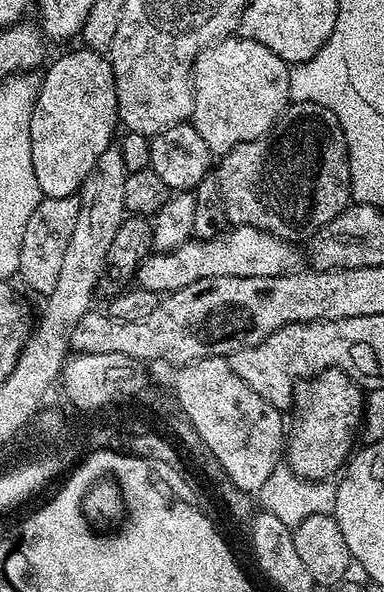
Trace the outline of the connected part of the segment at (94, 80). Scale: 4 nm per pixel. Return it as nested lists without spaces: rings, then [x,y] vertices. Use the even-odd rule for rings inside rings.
[[[77,46],[74,52],[59,57],[51,64],[44,69],[45,77],[40,77],[31,118],[31,166],[35,166],[35,182],[39,182],[42,197],[67,198],[80,193],[87,174],[91,174],[91,166],[99,162],[99,154],[114,143],[113,131],[119,128],[115,74],[108,55],[84,46]]]

